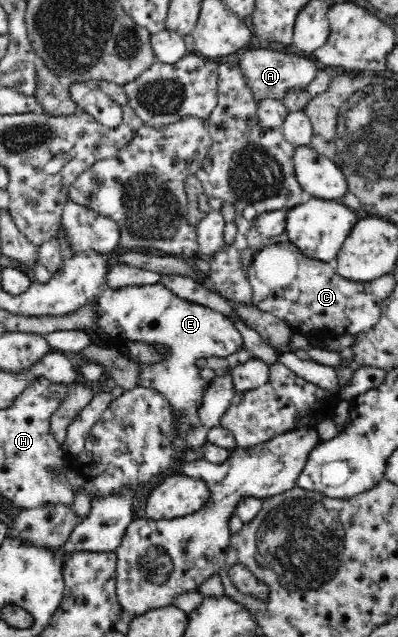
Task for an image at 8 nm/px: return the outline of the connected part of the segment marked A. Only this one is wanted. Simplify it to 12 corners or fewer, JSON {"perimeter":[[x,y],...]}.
{"perimeter":[[249,48],[238,64],[256,100],[304,90],[321,70],[295,54]]}

